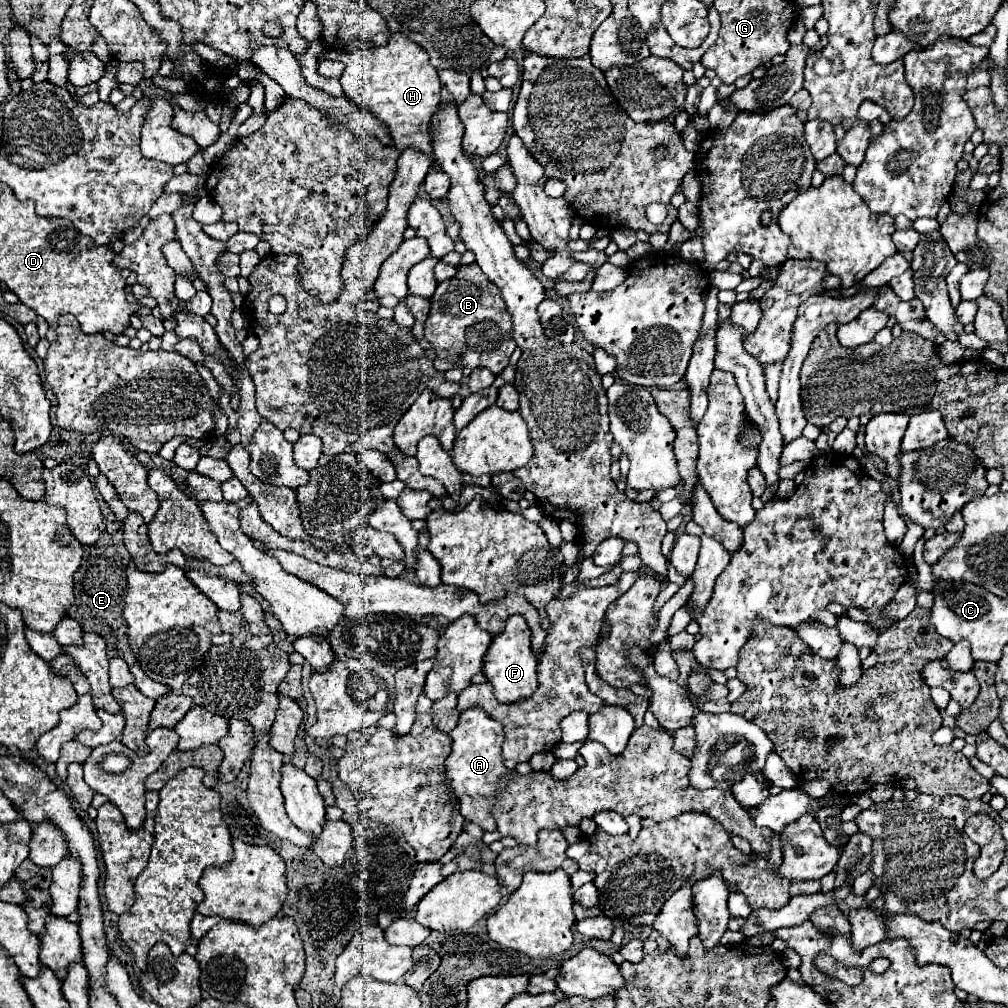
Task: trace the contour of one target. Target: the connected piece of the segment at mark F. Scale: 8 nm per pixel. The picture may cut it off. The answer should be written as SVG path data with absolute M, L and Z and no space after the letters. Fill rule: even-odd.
M514 614L506 620L504 630L498 636L494 636L492 646L488 648L486 658L484 658L484 670L482 672L488 678L488 682L494 686L494 696L498 698L498 702L512 704L512 702L530 698L538 688L536 666L538 666L538 660L530 648L530 630L528 630L524 618Z

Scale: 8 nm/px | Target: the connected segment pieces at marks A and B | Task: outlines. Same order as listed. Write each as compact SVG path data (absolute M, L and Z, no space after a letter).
M472 706L460 714L460 722L450 732L450 738L452 738L452 752L446 758L444 766L446 766L446 780L450 782L460 802L460 814L466 820L478 824L484 832L494 832L496 822L492 816L492 806L498 800L498 782L504 776L512 774L504 766L500 754L500 746L504 740L502 724L492 720L482 708Z
M462 264L454 278L438 284L434 296L430 298L432 308L428 320L424 322L424 338L434 346L436 356L456 362L460 368L490 368L500 374L516 348L512 338L512 318L500 296L500 288L490 282L480 266Z

